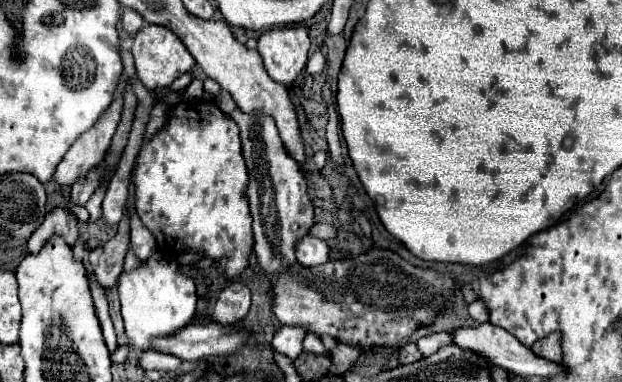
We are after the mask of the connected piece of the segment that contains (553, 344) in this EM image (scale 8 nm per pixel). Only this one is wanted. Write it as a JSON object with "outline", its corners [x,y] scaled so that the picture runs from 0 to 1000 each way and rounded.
{"outline":[[[889,869],[879,887],[867,887],[854,903],[854,919],[860,919],[867,935],[902,945],[902,872]]]}

